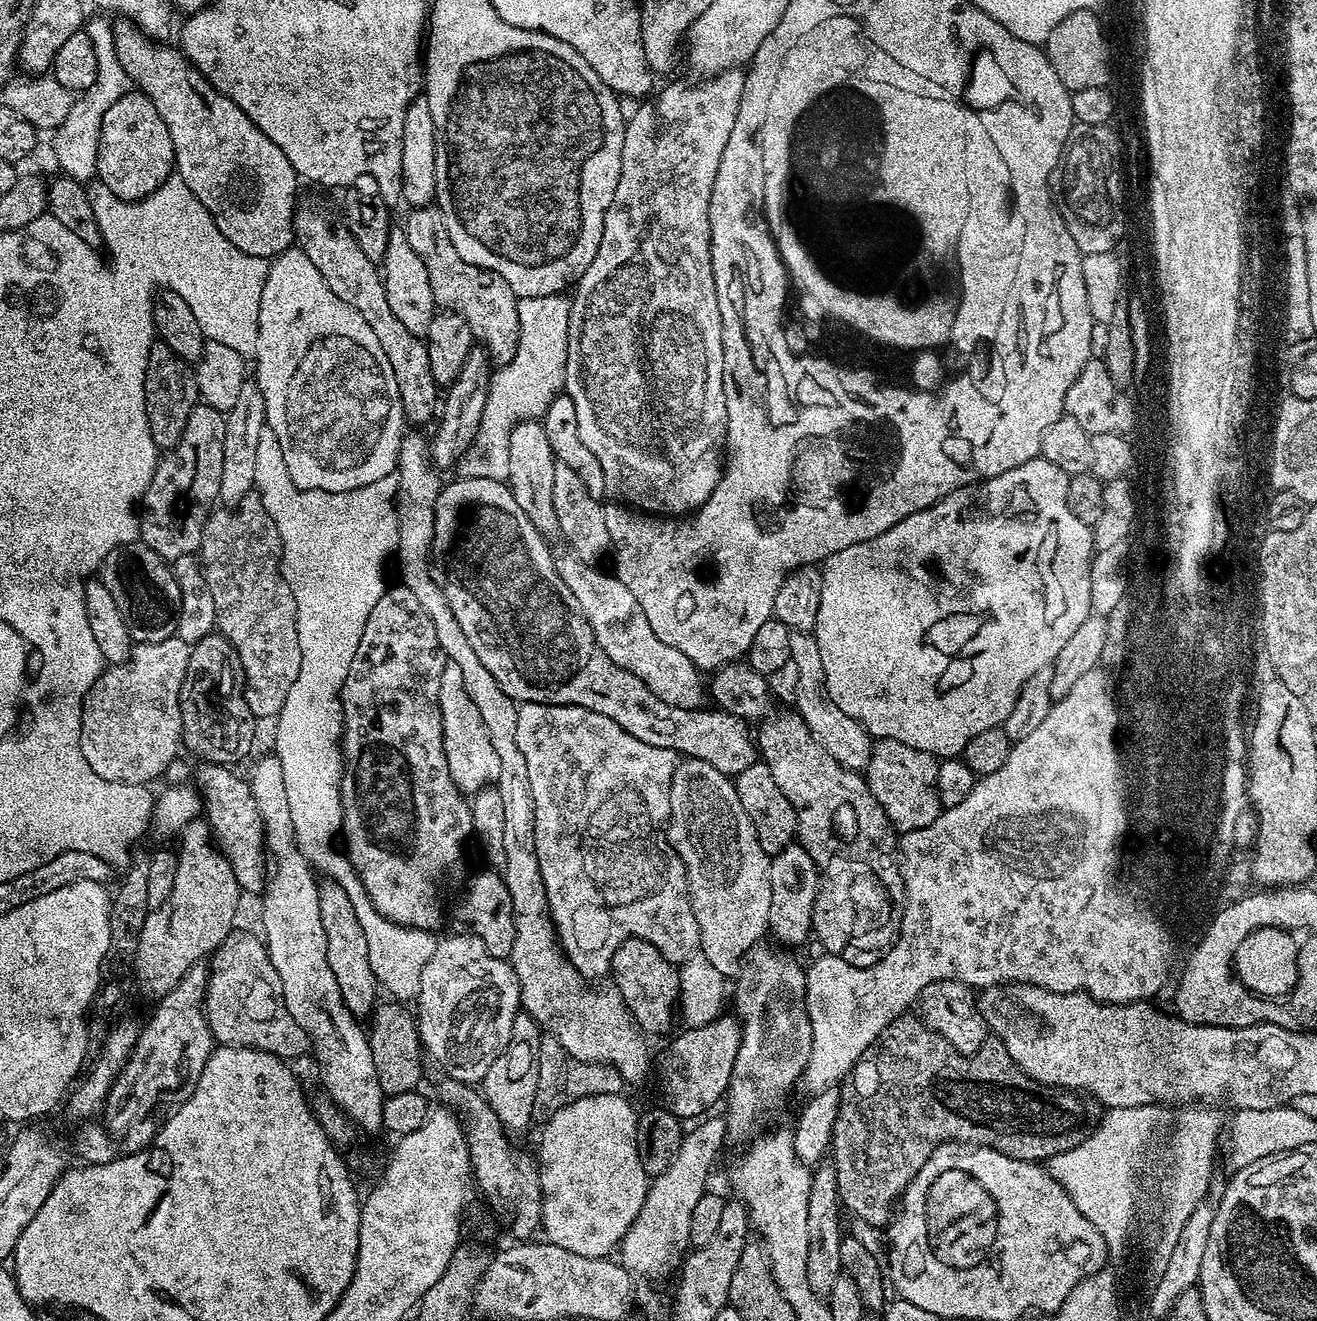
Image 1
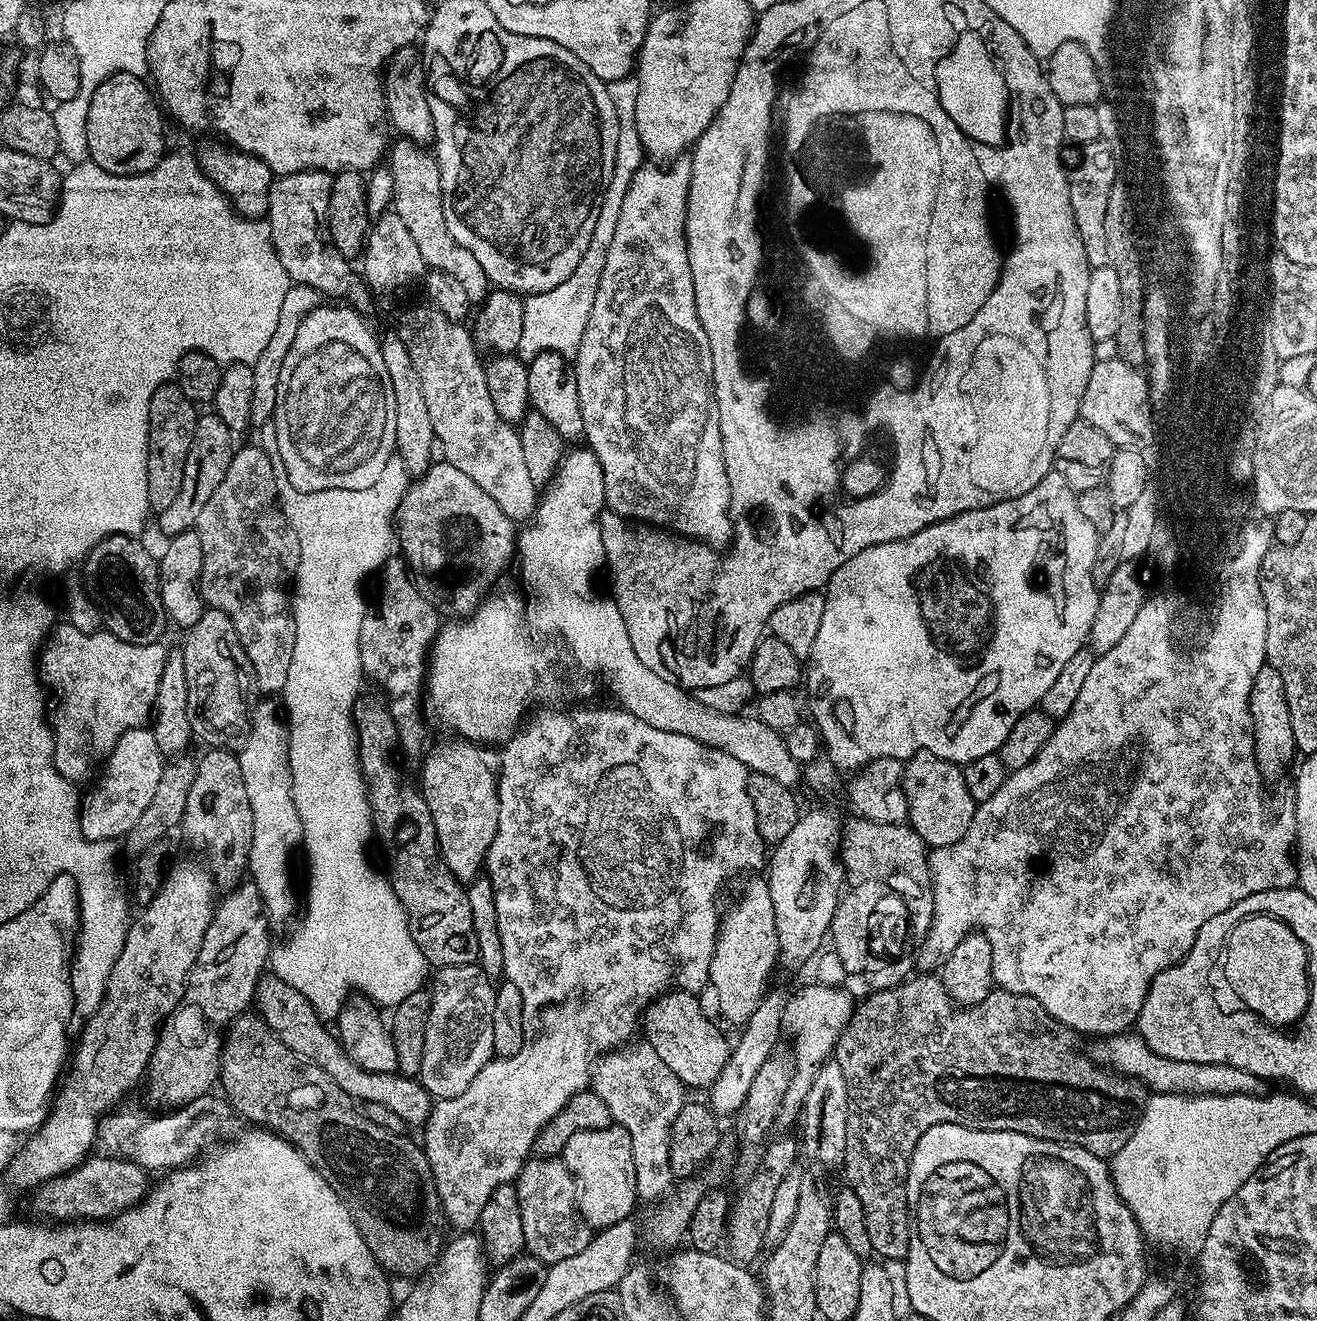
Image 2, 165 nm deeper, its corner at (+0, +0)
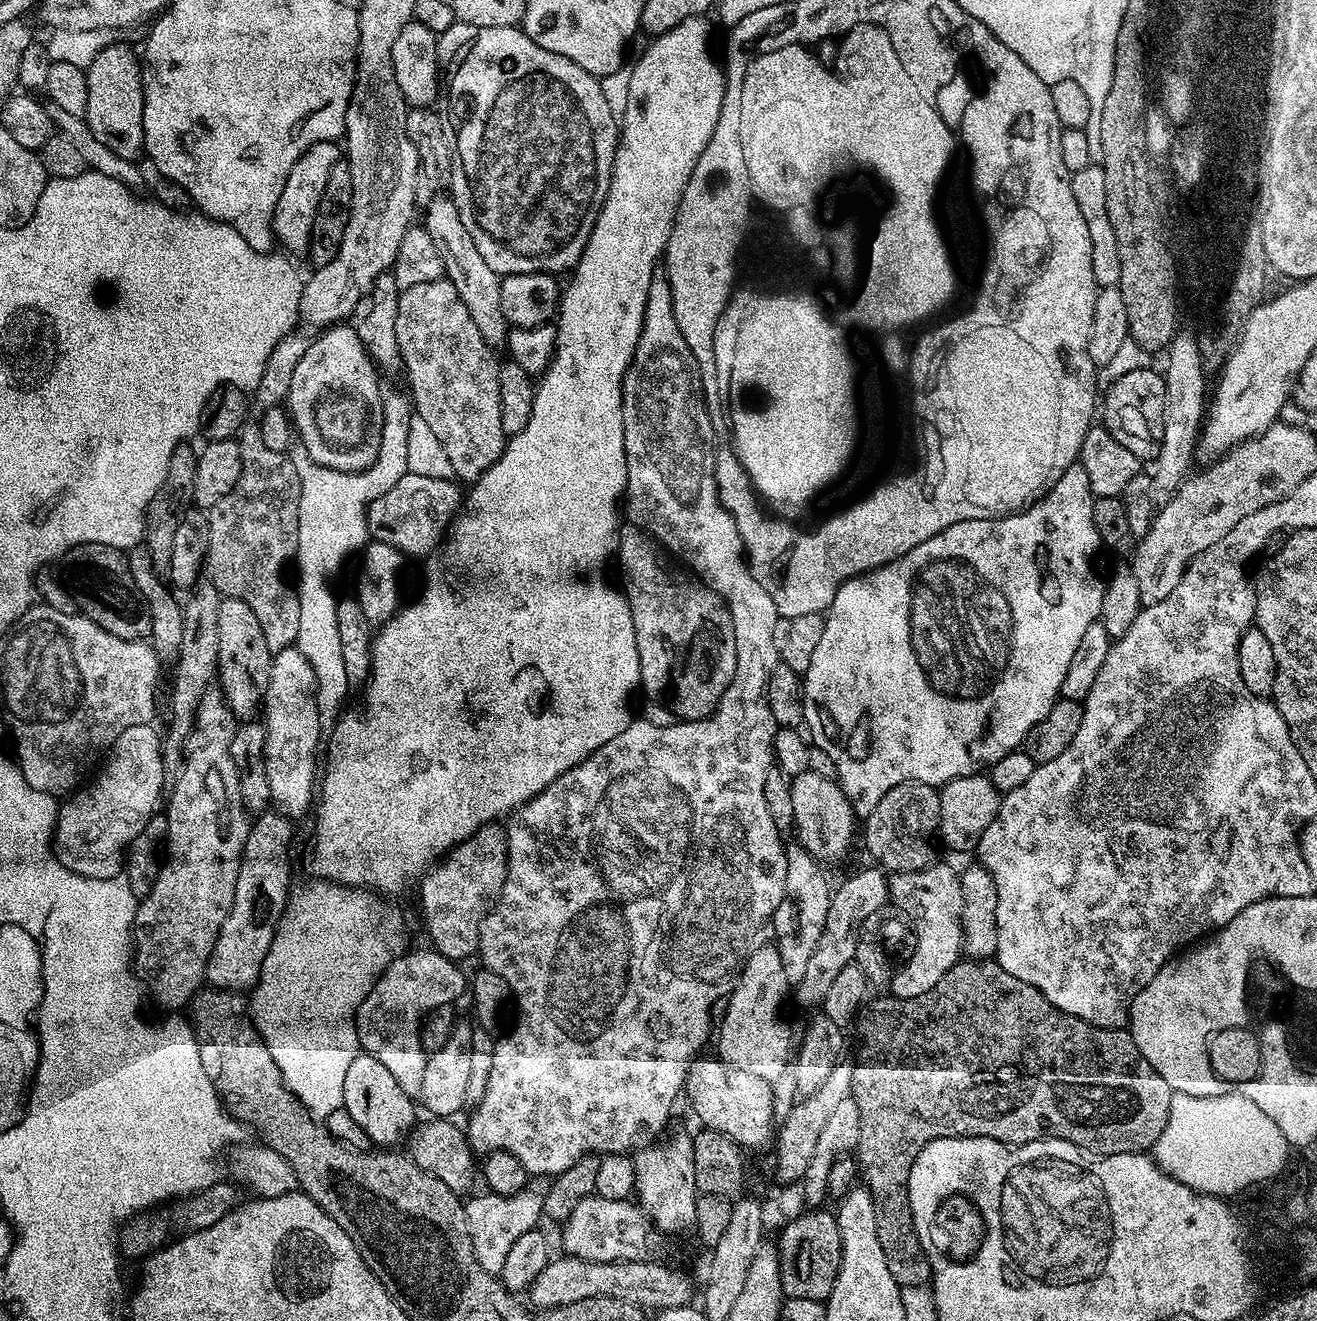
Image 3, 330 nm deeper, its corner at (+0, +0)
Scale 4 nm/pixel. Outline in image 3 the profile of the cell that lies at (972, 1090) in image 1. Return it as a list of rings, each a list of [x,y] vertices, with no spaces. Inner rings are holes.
[[[961,959],[948,973],[934,986],[934,990],[926,990],[918,998],[897,1000],[876,1000],[872,1009],[859,1017],[860,1022],[860,1053],[852,1064],[854,1078],[852,1079],[852,1097],[858,1102],[858,1114],[862,1117],[860,1127],[860,1141],[854,1153],[858,1161],[858,1172],[862,1177],[863,1187],[870,1190],[874,1198],[874,1226],[878,1226],[878,1243],[882,1245],[882,1254],[886,1254],[886,1266],[890,1274],[894,1274],[894,1282],[901,1288],[927,1285],[932,1275],[932,1267],[920,1245],[918,1234],[914,1230],[914,1218],[910,1210],[908,1187],[910,1186],[910,1170],[914,1166],[914,1158],[931,1140],[938,1138],[954,1138],[955,1136],[981,1136],[994,1138],[998,1142],[1015,1146],[1029,1144],[1035,1140],[1065,1140],[1071,1144],[1087,1150],[1091,1155],[1113,1156],[1114,1154],[1130,1154],[1131,1152],[1147,1153],[1156,1145],[1158,1138],[1162,1138],[1162,1130],[1166,1130],[1166,1122],[1170,1118],[1170,1102],[1174,1095],[1172,1088],[1142,1058],[1142,1050],[1134,1042],[1131,1031],[1124,1028],[1099,1028],[1087,1024],[1082,1018],[1066,1014],[1058,1010],[1048,999],[1041,994],[1030,982],[1022,982],[1022,978],[1014,978],[1014,974],[1006,974],[1002,966],[995,959],[973,960]]]

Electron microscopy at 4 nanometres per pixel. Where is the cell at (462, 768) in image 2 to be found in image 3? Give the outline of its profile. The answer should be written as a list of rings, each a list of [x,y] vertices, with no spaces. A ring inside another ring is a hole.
[[[499,823],[485,824],[463,844],[456,845],[435,866],[428,869],[419,881],[420,908],[424,911],[424,928],[428,931],[431,947],[446,958],[464,962],[467,956],[475,957],[480,946],[482,922],[499,897],[508,877],[508,838]]]

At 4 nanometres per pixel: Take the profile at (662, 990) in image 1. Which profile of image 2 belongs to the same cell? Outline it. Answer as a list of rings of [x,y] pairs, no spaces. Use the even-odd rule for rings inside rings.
[[[675,990],[661,996],[659,1000],[653,1000],[645,1008],[642,1017],[642,1032],[648,1035],[645,1036],[647,1044],[654,1046],[658,1058],[662,1058],[662,1062],[666,1062],[670,1070],[674,1070],[674,1074],[688,1090],[692,1088],[711,1089],[712,1084],[720,1077],[726,1066],[730,1053],[730,1040],[728,1044],[727,1038],[720,1033],[718,1025],[716,1020],[706,1018],[706,1014],[702,1014],[699,995]]]

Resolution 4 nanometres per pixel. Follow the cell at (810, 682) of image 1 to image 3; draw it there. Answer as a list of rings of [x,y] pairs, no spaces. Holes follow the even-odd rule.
[[[908,780],[904,784],[894,786],[894,790],[890,790],[882,798],[882,802],[878,802],[878,806],[874,806],[874,810],[863,821],[862,824],[862,840],[864,836],[864,844],[868,847],[868,852],[873,856],[875,863],[879,867],[887,870],[889,873],[898,872],[919,872],[933,863],[932,856],[932,839],[935,841],[938,836],[937,829],[940,826],[940,793],[933,785],[919,784],[913,780]]]

